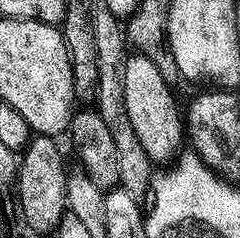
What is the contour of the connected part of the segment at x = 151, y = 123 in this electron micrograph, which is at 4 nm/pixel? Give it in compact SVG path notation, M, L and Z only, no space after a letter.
M142 55L131 56L128 56L121 66L125 115L133 125L133 131L137 133L137 143L141 143L145 155L152 162L165 163L176 154L185 135L181 109L175 106L175 99L171 95L172 86L161 75L157 63Z

